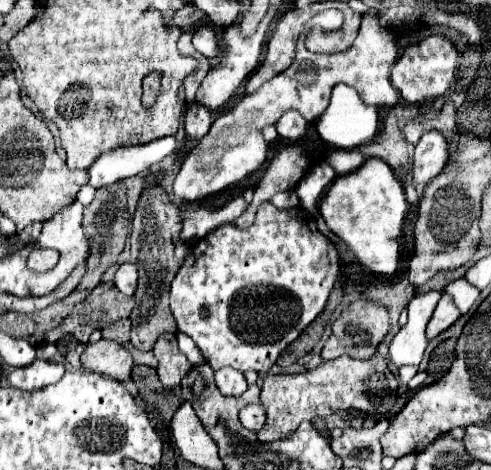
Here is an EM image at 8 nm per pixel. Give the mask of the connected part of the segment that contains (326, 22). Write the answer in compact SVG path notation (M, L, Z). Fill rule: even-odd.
M324 10L324 12L318 12L312 20L308 20L306 28L310 26L322 26L322 28L328 28L328 30L338 30L342 26L342 12L340 10Z

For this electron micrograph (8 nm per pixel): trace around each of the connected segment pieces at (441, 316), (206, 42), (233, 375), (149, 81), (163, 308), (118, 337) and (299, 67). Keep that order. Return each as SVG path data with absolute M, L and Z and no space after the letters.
M442 294L434 316L428 324L428 338L436 338L442 330L448 330L456 320L460 318L460 310L456 308L456 304L452 302L452 298L448 294Z
M200 26L200 28L196 28L196 32L192 36L192 44L206 58L220 56L220 40L218 40L218 34L214 32L212 26Z
M222 368L216 372L216 386L224 396L240 396L246 392L248 384L240 370L234 368Z
M148 74L144 78L144 96L142 96L142 102L146 106L152 106L156 96L158 96L158 88L160 88L160 74Z
M150 176L146 180L146 186L140 194L138 208L134 214L134 230L130 238L132 248L132 262L138 266L138 290L134 294L136 306L130 314L132 320L132 346L148 352L154 348L156 336L160 332L176 332L176 320L168 308L168 288L174 280L176 272L180 270L180 264L186 256L186 242L180 240L180 214L174 204L168 202L168 196L164 194L162 186L158 184L162 176Z
M116 320L108 326L102 328L102 338L106 340L114 340L118 344L128 344L130 342L130 320Z
M364 16L360 34L354 46L340 54L312 54L304 46L304 34L298 38L296 56L290 68L268 80L254 94L244 96L230 112L216 118L210 132L198 142L198 146L186 156L176 180L174 194L182 200L202 200L222 188L240 182L250 172L258 170L266 162L268 146L262 138L262 130L268 124L276 124L278 118L288 112L300 112L308 122L316 120L330 102L330 92L338 82L344 82L360 94L364 104L370 106L394 106L398 92L392 88L390 70L398 58L396 40L390 30L382 28L376 16Z

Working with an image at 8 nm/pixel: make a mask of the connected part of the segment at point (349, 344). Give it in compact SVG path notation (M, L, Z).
M358 300L358 302L350 304L336 318L336 322L332 324L332 334L330 334L328 342L324 344L320 356L324 360L332 360L332 358L340 358L342 354L346 354L346 356L352 356L352 358L366 360L366 358L370 358L376 352L378 344L388 334L388 330L390 330L390 324L388 324L388 312L386 312L386 308L382 308L380 304L374 304L374 302Z

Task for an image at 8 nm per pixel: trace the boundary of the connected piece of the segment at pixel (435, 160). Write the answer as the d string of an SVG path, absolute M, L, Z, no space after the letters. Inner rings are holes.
M430 130L426 132L414 150L414 168L412 180L414 182L430 182L436 178L444 164L448 162L448 142L442 132Z

